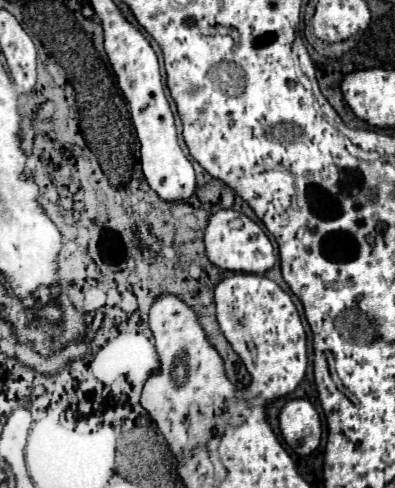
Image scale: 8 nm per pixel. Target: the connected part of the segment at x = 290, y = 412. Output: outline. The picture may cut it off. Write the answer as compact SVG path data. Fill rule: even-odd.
M300 398L290 400L280 412L280 430L284 432L284 442L298 454L312 454L322 438L322 422L316 408Z

